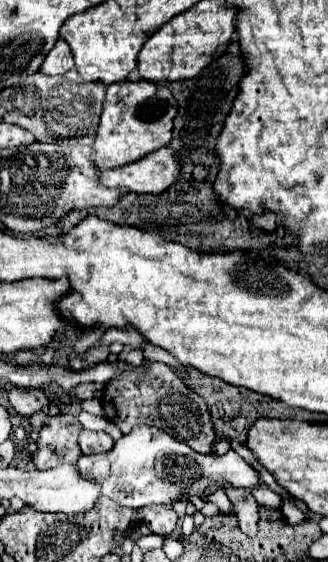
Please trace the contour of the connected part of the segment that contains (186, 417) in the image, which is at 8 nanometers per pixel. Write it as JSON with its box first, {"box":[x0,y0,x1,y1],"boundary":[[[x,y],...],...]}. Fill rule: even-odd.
{"box":[102,363,216,453],"boundary":[[[148,363],[144,371],[118,371],[102,391],[102,407],[106,419],[118,425],[122,433],[128,433],[138,423],[154,425],[174,439],[184,441],[198,453],[210,453],[216,441],[206,401],[198,393],[188,389],[184,381],[164,363]]]}

